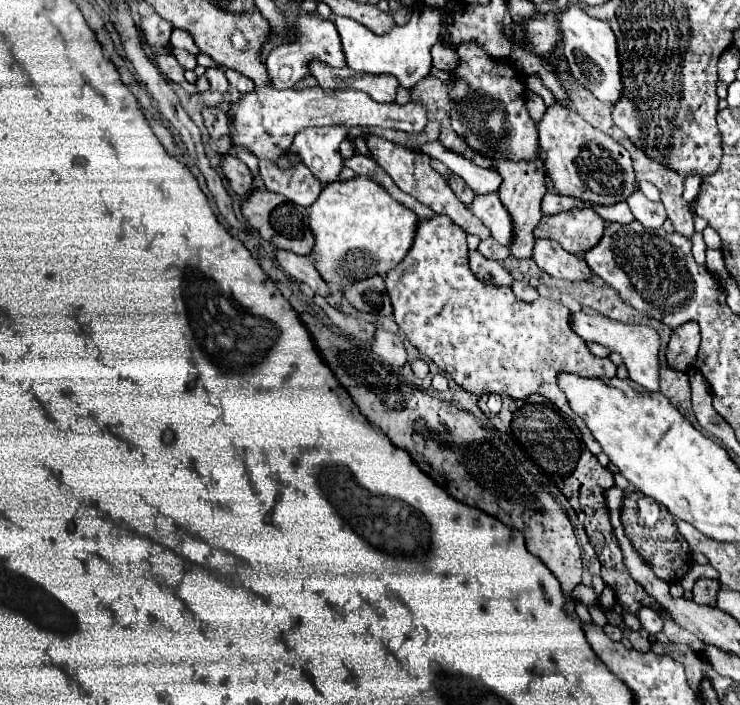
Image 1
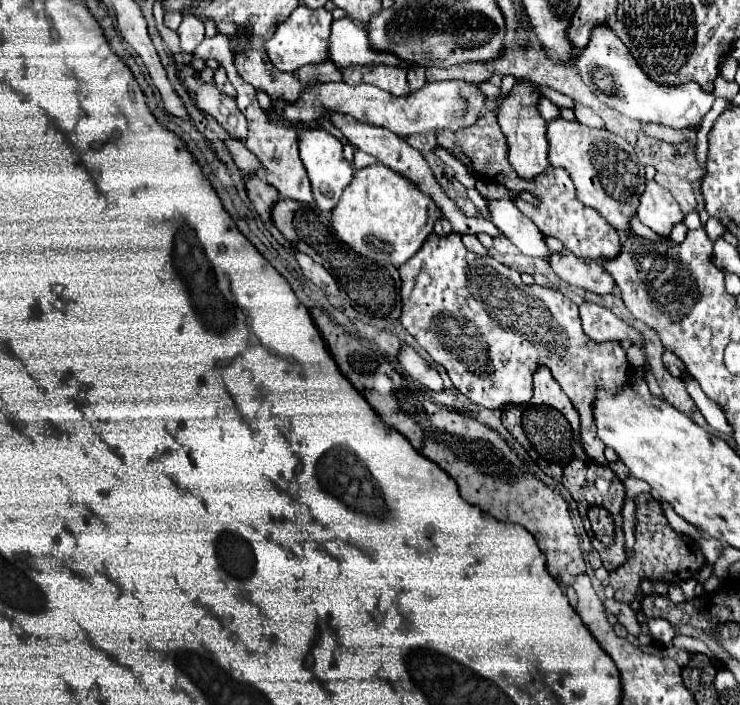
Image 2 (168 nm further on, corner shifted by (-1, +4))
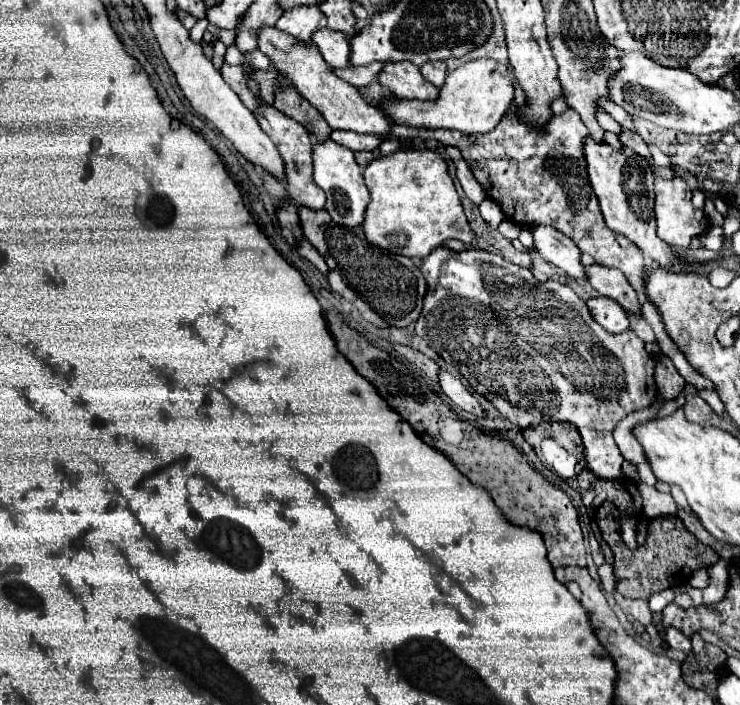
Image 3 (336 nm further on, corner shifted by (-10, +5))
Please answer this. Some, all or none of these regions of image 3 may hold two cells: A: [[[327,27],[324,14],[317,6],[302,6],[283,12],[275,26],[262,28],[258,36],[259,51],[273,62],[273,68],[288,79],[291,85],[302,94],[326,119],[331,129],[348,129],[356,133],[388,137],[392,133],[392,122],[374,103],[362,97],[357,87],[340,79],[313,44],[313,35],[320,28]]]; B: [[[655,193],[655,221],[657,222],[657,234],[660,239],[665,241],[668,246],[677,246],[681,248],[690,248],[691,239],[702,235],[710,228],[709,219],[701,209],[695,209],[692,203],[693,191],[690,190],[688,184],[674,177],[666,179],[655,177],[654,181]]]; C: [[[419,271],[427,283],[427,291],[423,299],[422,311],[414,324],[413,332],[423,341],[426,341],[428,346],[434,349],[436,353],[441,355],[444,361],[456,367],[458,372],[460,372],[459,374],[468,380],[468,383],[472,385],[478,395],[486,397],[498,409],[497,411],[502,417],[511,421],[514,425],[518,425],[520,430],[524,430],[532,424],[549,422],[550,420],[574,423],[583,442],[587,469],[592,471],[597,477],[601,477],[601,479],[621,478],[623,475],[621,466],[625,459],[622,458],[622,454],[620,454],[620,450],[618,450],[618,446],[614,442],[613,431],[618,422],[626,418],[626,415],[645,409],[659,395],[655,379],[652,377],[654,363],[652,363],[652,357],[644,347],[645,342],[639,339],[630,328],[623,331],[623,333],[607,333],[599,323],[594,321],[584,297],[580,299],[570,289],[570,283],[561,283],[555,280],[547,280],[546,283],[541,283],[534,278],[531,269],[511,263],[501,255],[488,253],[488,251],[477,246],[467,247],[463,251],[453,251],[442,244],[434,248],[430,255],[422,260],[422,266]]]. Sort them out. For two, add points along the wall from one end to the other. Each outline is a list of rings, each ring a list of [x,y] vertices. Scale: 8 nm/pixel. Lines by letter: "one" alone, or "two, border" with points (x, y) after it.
A: two, border (274, 28), (285, 32), (297, 43), (311, 43)
B: one
C: one

